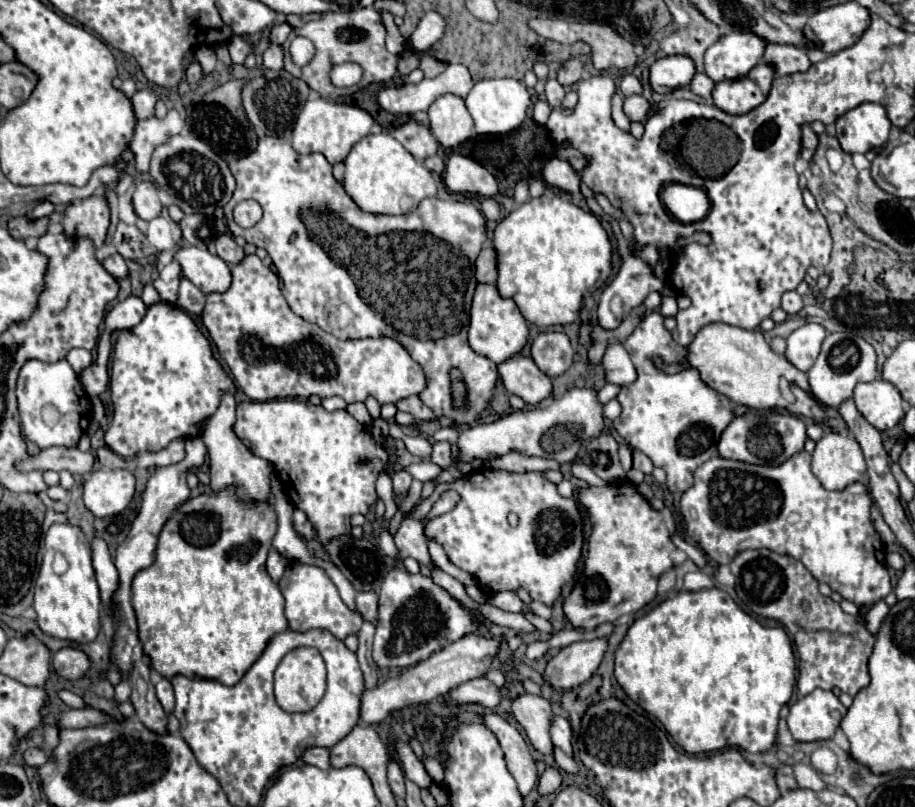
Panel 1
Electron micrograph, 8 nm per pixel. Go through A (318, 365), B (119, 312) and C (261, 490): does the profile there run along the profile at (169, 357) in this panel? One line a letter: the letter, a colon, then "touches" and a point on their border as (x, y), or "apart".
A: touches (233, 382)
B: touches (137, 324)
C: touches (214, 411)

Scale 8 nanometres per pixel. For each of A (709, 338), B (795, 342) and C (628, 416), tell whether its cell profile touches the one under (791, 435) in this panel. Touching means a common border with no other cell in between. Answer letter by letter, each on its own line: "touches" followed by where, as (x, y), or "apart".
A: touches (779, 410)
B: apart
C: touches (720, 435)

